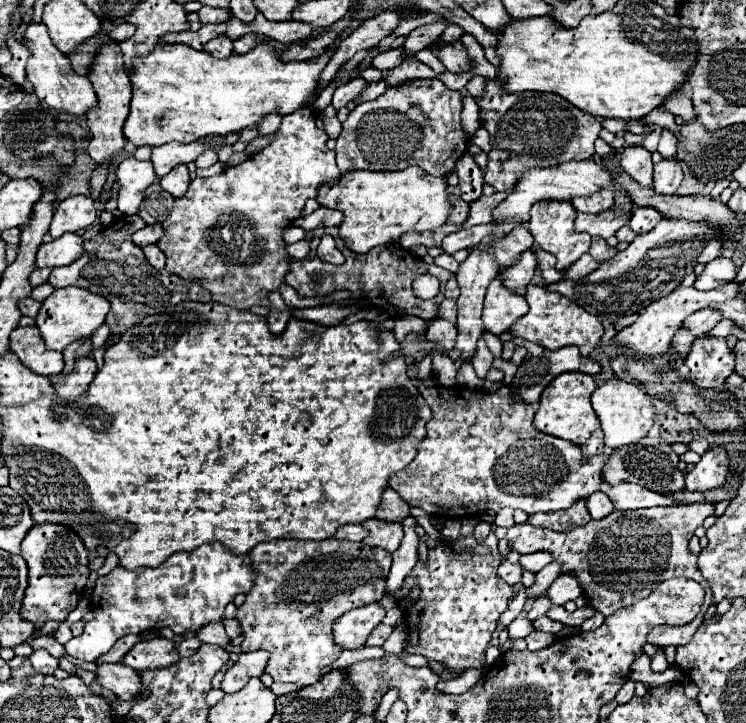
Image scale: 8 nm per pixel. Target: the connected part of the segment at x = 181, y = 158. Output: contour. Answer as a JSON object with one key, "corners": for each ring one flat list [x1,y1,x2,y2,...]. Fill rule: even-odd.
{"corners":[[168,142,162,146,152,148,152,166,154,172,162,178,164,174,168,174,176,164,188,164,194,162,198,158,198,154,202,154,206,148,214,148,218,150,218,144,200,144,200,142,190,142,190,144,178,144,178,142]]}

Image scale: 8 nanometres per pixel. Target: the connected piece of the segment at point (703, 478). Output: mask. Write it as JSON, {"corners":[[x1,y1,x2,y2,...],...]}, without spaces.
{"corners":[[712,446,708,448,700,462,686,474,686,488,688,490,698,490,704,492,706,488,716,488,720,486,720,482,726,482,728,476,728,468,730,468,730,460,728,460,728,452,720,446]]}

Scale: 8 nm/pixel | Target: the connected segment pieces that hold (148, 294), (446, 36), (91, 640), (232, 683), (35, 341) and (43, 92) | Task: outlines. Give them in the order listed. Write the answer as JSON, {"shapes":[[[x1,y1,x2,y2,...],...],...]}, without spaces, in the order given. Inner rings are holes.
{"shapes":[[[120,216,116,222,104,227,94,238,84,242,84,254,70,266,58,268,58,278,52,272,48,278,48,284,54,288,64,288,64,284,70,286,82,286,94,294,104,296,108,302,112,302,112,308,108,312,108,326,114,332,126,332,128,326,134,326,140,318,148,316,148,304,176,304,180,300,196,300,196,302,212,302,210,292,192,282,182,282,176,274,170,274,166,270,154,270,140,248,132,244,132,234,144,228,146,223,133,216]],[[448,24,448,28,446,28,444,34,440,36,440,42,442,42,442,44,452,44,452,42,460,40,462,34,464,34,464,30,462,30,458,24]],[[220,542,204,544,192,552,172,554,166,562,156,568,136,568,128,572,126,568,116,566,108,576,100,576,96,580,96,588,92,592,92,612,94,620,84,624,84,632,78,638,72,638,64,648,70,656,96,662,102,654,106,654,118,638,126,634,142,634,148,630,160,630,168,626,174,634,184,634,188,630,196,632,210,622,220,622,224,618,224,608,234,600,236,594,246,594,254,586,256,574,248,554,232,554]],[[264,650,240,654,240,660,226,670,224,680,222,680,222,690,228,694,238,692,240,688,248,684,250,678,264,674,268,660,270,660,270,652,264,652]],[[24,326,16,328,10,334,10,350,18,354,20,362,40,376,52,376,60,374,64,368,62,352,48,350,44,346,44,340,40,336,40,330,36,326]],[[30,22,22,32,22,40,24,46,32,52,26,64,26,76,32,82,34,94,42,104,50,106,56,112,68,112,68,114,86,114,90,108,96,106,96,94,90,80,72,70,68,56,52,44,44,24]]]}

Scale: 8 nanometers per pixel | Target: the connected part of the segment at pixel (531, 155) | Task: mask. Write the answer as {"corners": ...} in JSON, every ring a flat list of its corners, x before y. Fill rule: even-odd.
{"corners":[[486,80,482,96,474,98,480,106,480,124,490,132,490,154,484,172,486,184,494,186,498,192,510,192,528,168,556,166,570,160,586,160,594,154,594,140,602,130,600,122,568,104,558,94,542,92,520,92,510,94,502,88,498,80]]}

